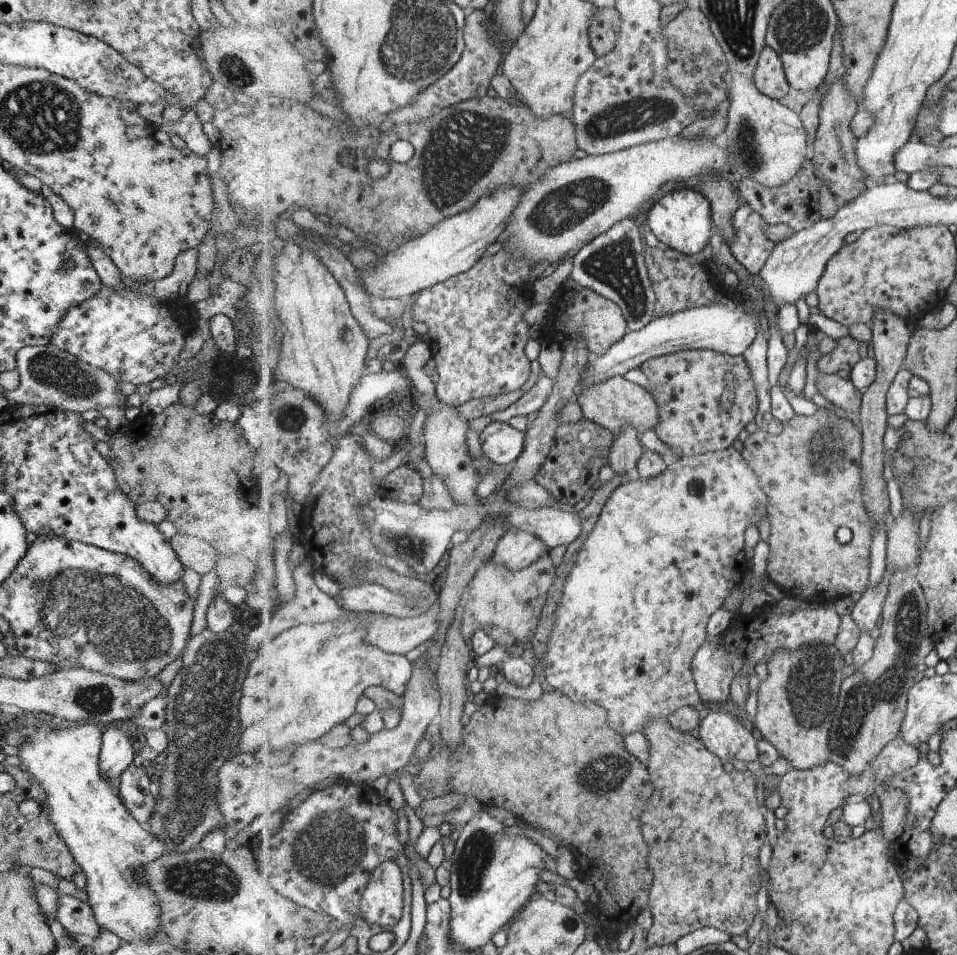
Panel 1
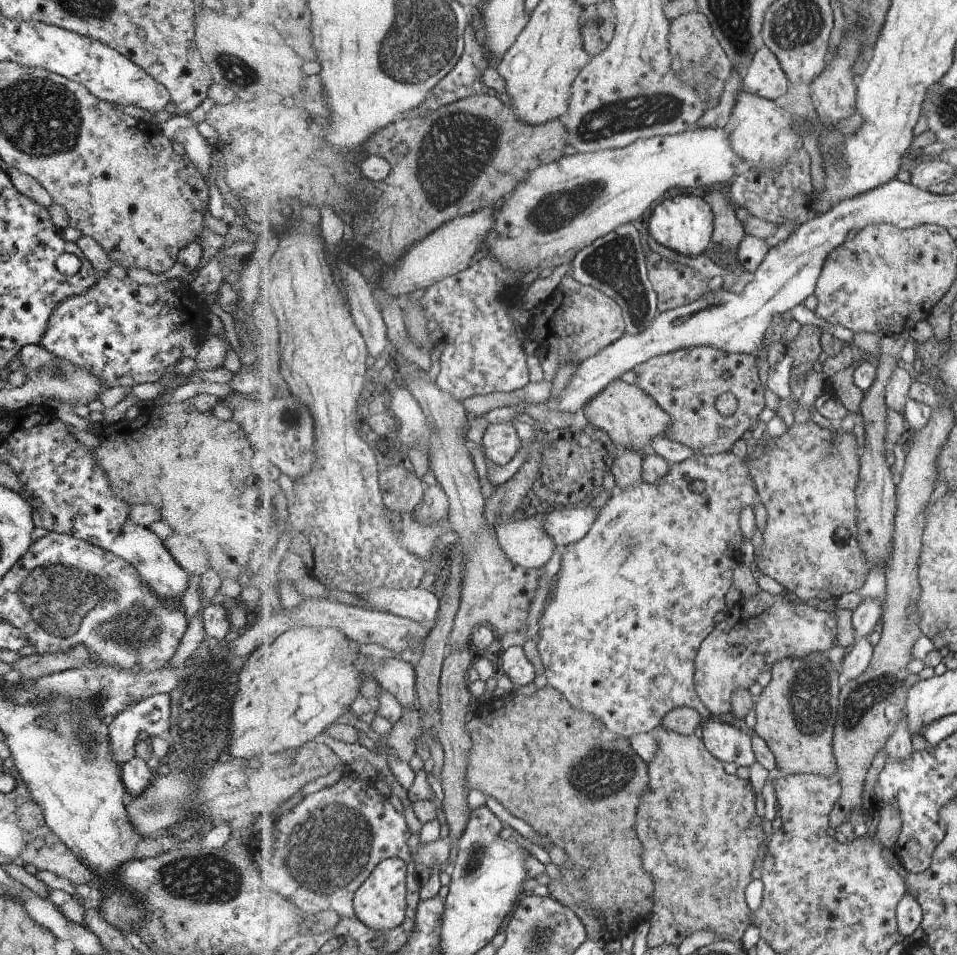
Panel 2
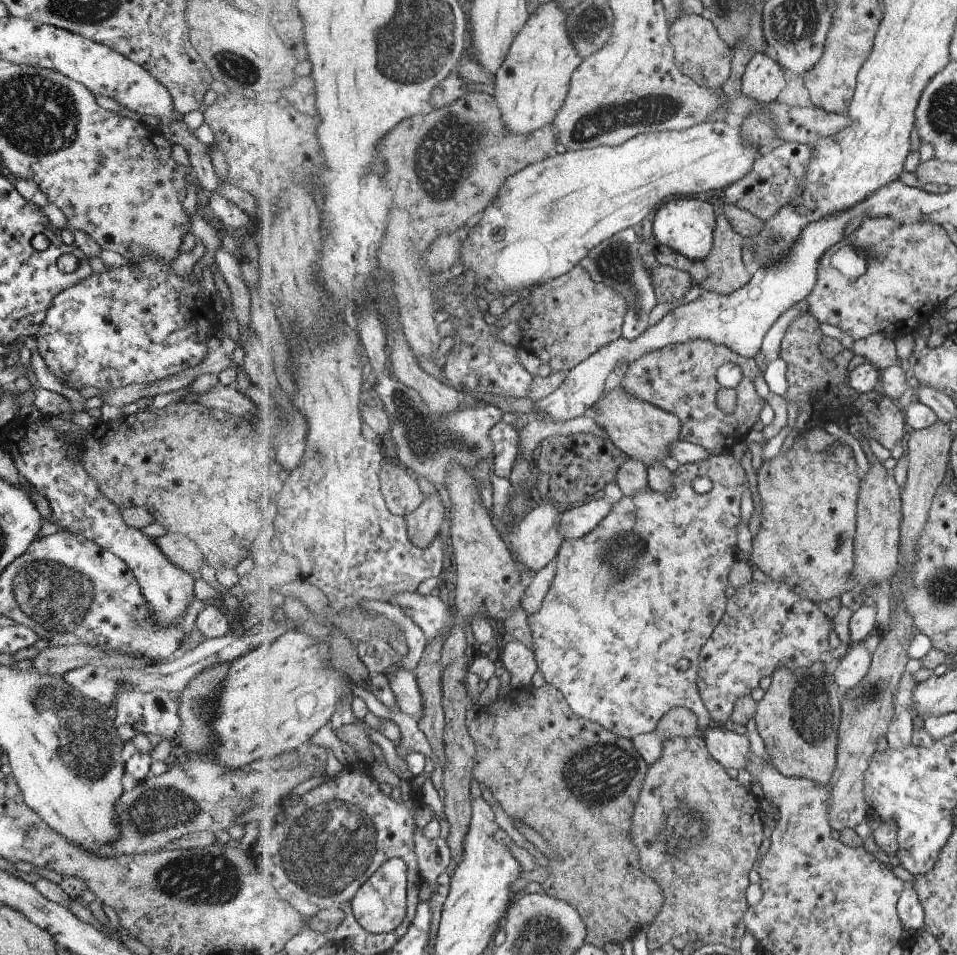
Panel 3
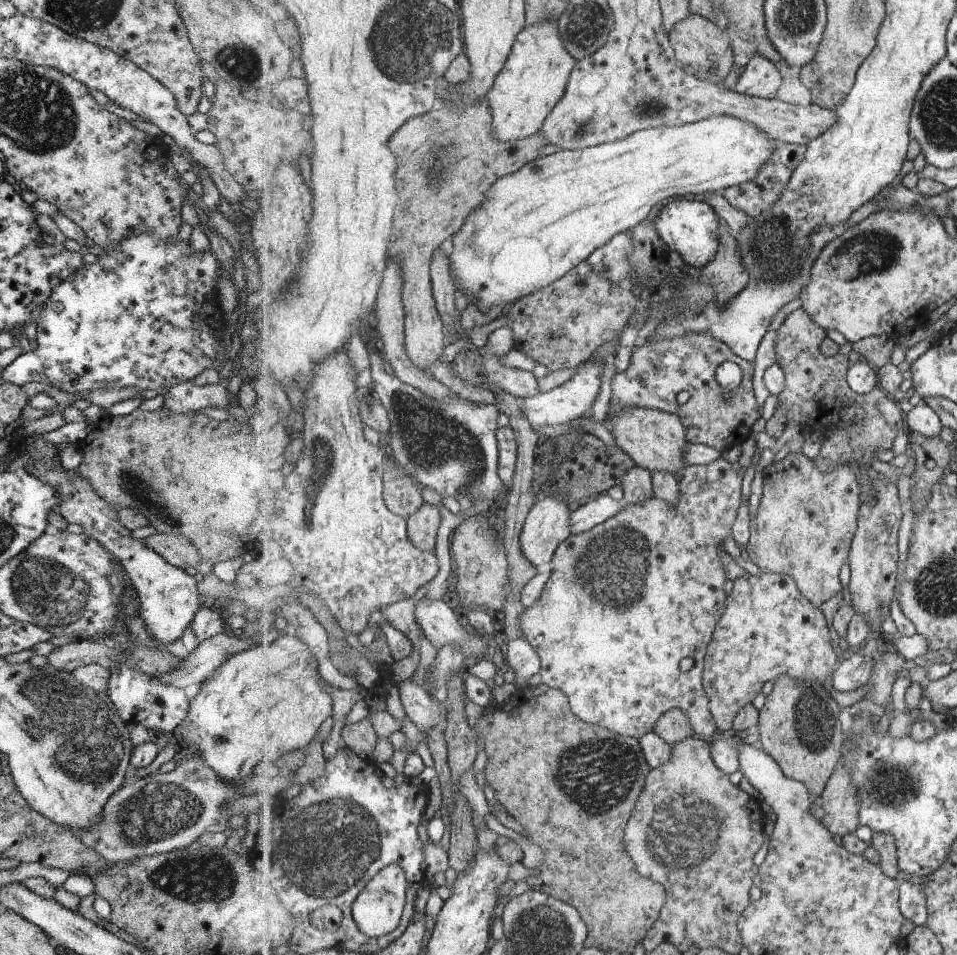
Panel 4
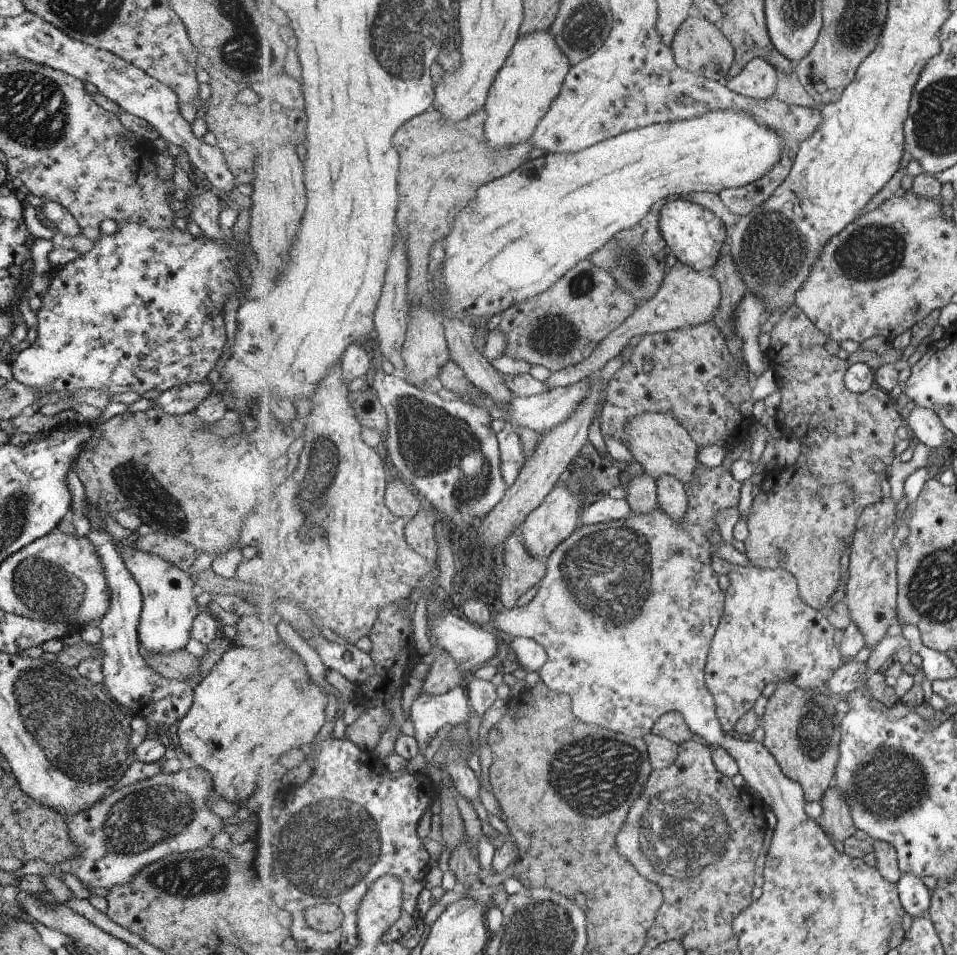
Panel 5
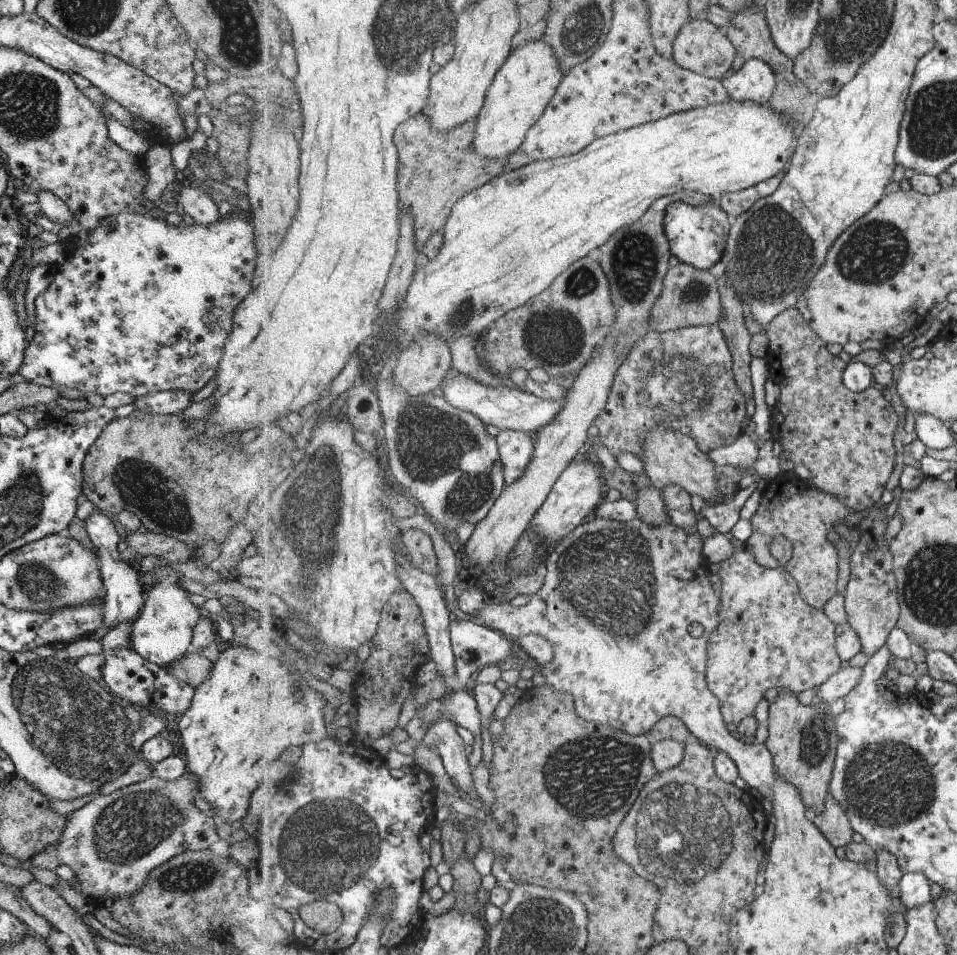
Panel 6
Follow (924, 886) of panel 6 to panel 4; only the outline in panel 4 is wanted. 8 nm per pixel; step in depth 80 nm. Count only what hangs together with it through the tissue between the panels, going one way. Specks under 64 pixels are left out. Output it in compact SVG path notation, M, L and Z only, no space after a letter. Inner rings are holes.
M900 882L900 911L907 920L916 926L923 926L928 922L927 897L923 887L911 882Z

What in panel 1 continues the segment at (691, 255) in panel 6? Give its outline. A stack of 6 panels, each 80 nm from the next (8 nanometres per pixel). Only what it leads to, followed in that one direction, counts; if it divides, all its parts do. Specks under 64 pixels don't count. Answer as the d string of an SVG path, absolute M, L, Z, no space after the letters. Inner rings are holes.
M691 185L682 186L681 189L675 189L662 196L650 208L645 222L652 234L663 242L664 246L695 255L700 254L701 250L707 246L707 242L709 243L714 229L712 213L712 204L702 192L696 192Z

